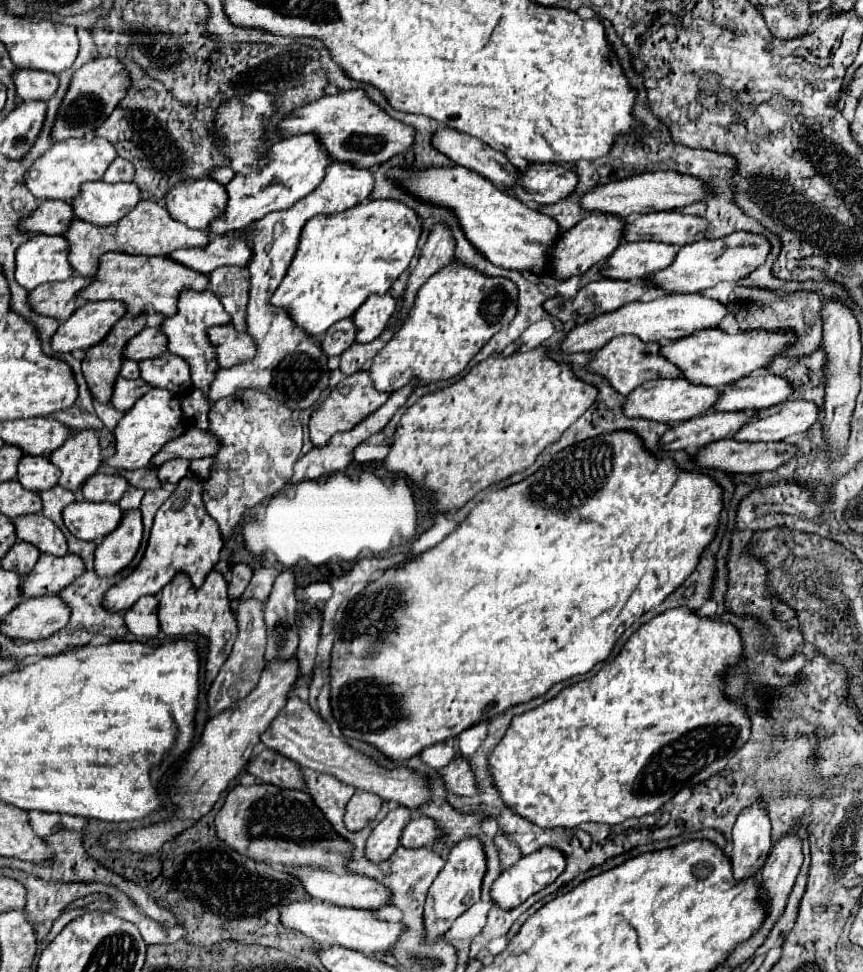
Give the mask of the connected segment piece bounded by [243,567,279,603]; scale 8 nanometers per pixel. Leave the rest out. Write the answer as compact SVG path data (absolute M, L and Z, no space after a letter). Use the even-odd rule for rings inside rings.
M261 567L253 573L253 579L245 591L245 599L259 599L261 603L267 601L271 587L275 583L275 577L279 575L279 571L275 567Z

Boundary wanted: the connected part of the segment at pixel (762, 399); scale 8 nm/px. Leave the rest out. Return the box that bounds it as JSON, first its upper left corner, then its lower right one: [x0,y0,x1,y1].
[713,369,791,413]

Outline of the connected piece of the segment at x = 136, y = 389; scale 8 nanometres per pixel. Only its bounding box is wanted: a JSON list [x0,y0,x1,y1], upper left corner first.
[111,377,151,411]

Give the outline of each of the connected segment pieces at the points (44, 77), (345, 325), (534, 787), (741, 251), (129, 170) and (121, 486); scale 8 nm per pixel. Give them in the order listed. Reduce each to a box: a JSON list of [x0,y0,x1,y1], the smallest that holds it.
[[11,67,57,101],[321,319,355,357],[487,607,751,829],[645,233,769,293],[103,157,133,183],[79,473,129,503]]

